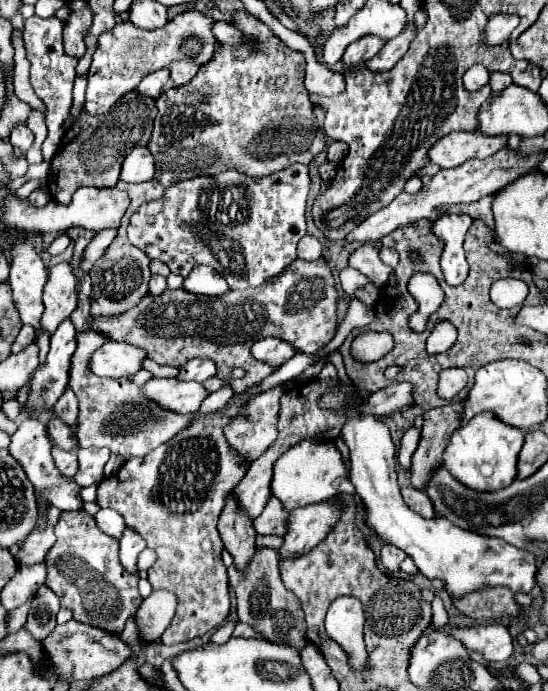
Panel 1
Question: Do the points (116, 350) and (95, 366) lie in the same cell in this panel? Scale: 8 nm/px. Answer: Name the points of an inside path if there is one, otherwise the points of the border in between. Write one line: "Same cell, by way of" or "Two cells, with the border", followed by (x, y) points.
Same cell, by way of (109, 365)

